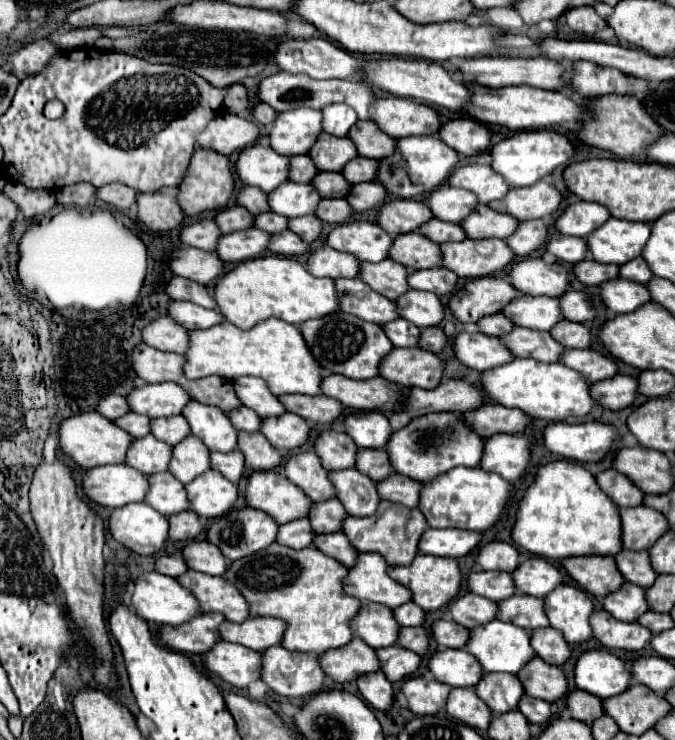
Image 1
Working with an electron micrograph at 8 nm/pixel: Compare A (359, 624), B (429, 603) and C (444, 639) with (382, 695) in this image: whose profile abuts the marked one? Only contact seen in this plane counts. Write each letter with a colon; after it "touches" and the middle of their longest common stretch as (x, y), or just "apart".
A: apart
B: apart
C: apart

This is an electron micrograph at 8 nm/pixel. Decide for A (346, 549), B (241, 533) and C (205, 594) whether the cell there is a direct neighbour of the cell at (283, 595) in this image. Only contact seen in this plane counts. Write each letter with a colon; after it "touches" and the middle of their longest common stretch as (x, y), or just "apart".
A: touches (331, 557)
B: touches (253, 553)
C: touches (241, 594)

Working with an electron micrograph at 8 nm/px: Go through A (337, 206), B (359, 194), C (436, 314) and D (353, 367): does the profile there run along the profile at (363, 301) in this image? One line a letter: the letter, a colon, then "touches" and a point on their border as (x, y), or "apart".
A: apart
B: apart
C: touches (397, 309)
D: touches (361, 317)

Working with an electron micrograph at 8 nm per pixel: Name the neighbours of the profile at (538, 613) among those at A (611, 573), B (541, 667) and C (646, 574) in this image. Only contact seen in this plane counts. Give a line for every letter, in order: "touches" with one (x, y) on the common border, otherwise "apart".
A: apart
B: apart
C: apart

